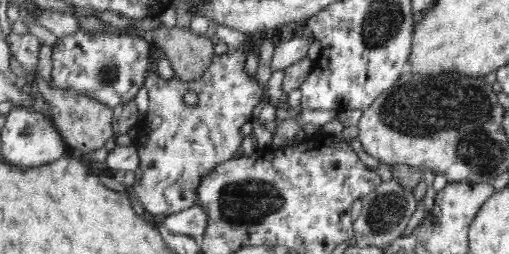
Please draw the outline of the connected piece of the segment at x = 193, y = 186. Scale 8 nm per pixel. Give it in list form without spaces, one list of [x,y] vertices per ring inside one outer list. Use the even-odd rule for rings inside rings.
[[[242,50],[227,52],[215,56],[211,65],[206,68],[203,76],[198,79],[181,79],[177,74],[168,79],[163,78],[158,70],[146,66],[144,87],[148,92],[148,108],[141,118],[141,138],[136,148],[139,156],[139,166],[136,173],[135,189],[141,211],[155,215],[169,216],[188,210],[199,204],[201,199],[201,185],[223,162],[235,157],[235,152],[243,142],[243,126],[252,120],[253,108],[262,99],[262,88],[253,76],[244,70],[246,53]],[[195,92],[198,96],[197,106],[185,104],[185,94]]]

